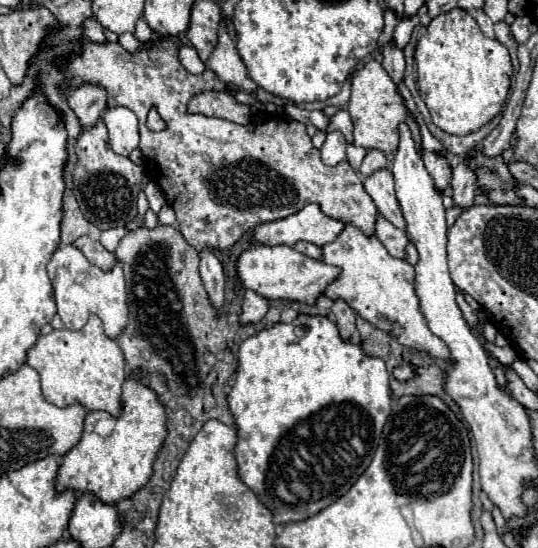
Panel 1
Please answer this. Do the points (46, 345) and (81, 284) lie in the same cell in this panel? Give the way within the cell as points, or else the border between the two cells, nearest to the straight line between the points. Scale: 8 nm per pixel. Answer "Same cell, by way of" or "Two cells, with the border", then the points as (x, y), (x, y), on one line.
Two cells, with the border (64, 327), (74, 331), (81, 330), (89, 321), (90, 315), (97, 315), (102, 320), (105, 334), (109, 338), (116, 339)

